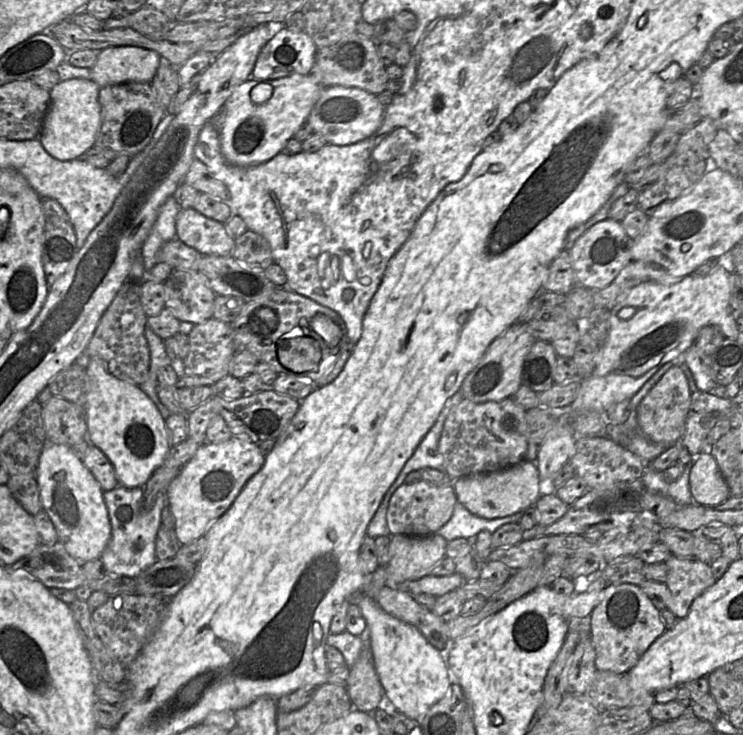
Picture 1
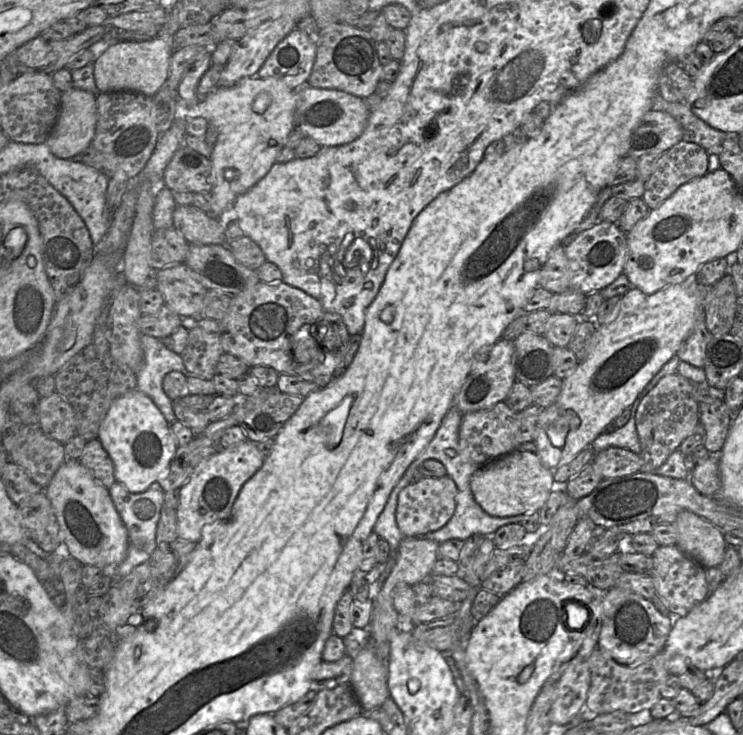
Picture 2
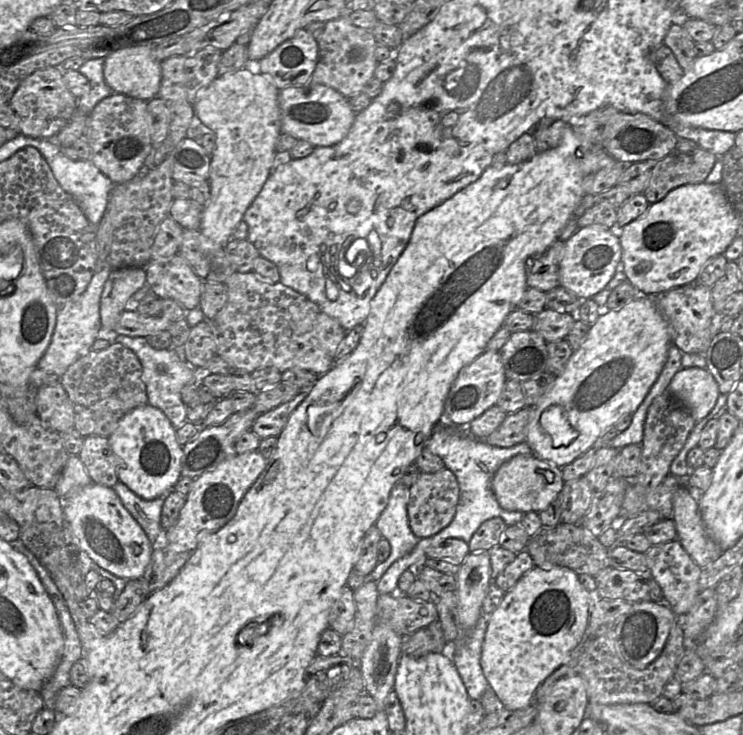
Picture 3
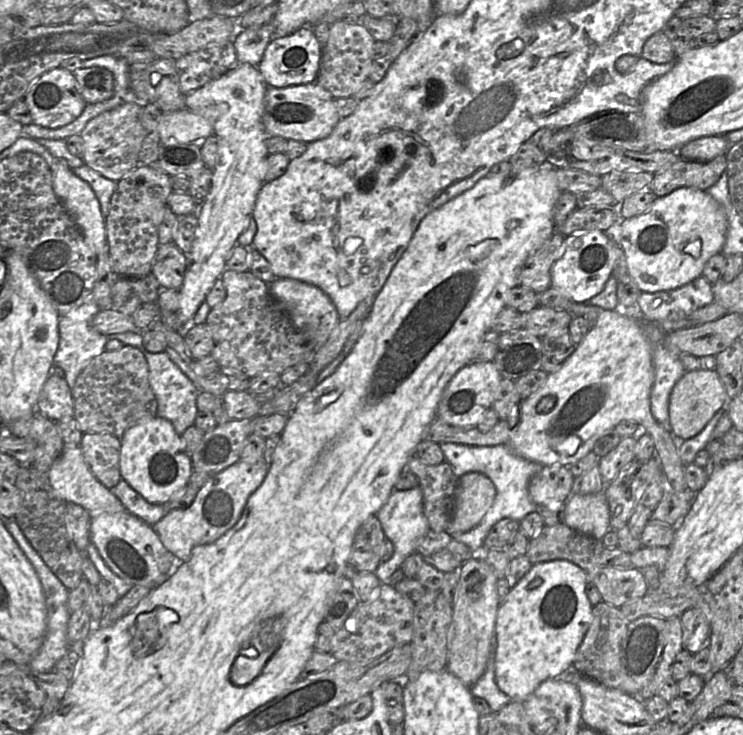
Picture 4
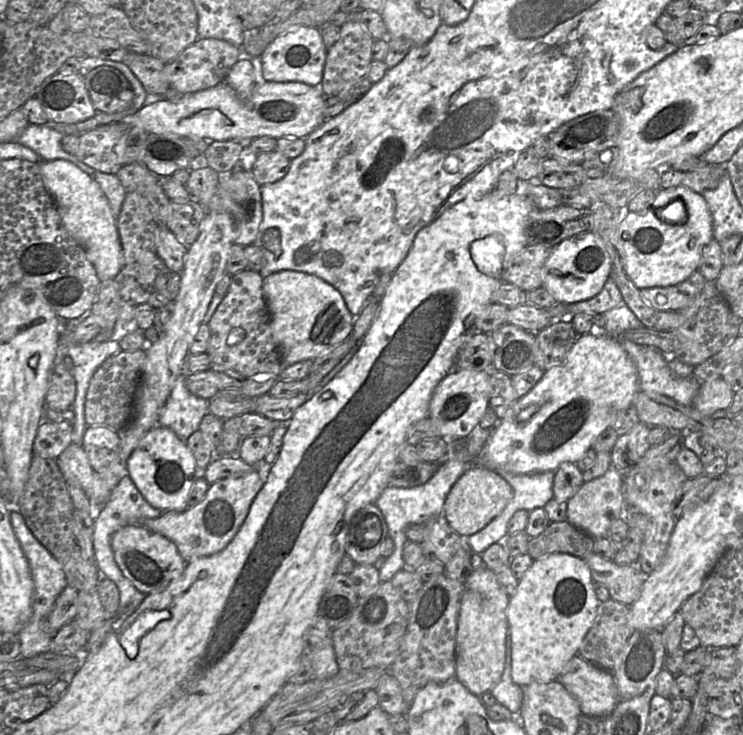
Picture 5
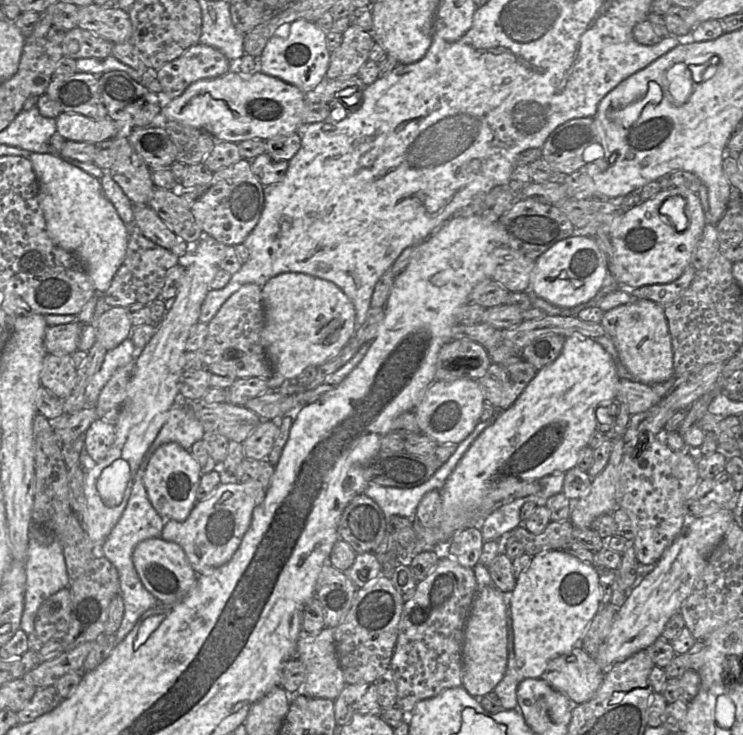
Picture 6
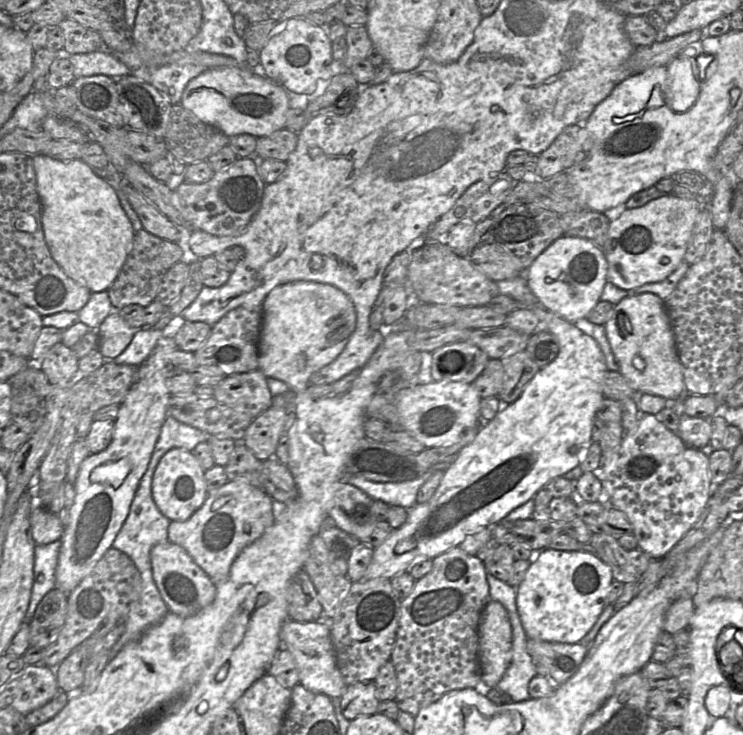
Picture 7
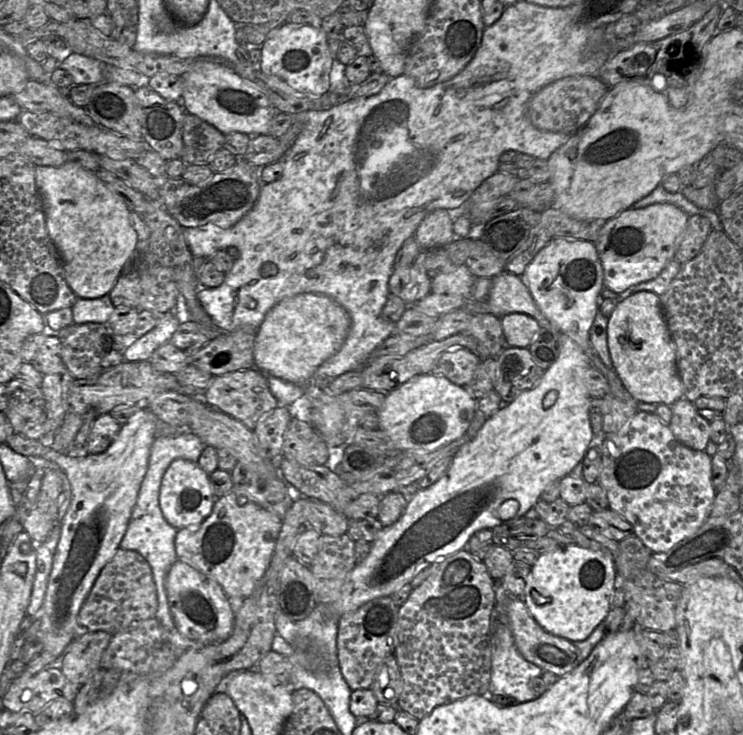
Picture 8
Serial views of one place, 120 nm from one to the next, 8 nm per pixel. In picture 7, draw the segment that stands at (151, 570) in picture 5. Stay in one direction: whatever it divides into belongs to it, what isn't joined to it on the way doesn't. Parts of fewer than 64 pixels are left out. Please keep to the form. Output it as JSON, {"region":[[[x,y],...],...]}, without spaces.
{"region":[[[163,542],[150,551],[153,580],[169,612],[190,617],[211,604],[216,596],[216,585],[179,545]]]}

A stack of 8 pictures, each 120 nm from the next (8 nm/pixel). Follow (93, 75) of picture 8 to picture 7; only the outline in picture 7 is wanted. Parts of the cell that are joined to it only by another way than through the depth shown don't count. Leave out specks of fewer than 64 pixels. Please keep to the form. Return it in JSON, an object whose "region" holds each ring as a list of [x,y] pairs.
{"region":[[[95,51],[82,54],[71,54],[69,57],[74,77],[105,75],[114,80],[131,74],[131,69],[115,58],[110,51]]]}

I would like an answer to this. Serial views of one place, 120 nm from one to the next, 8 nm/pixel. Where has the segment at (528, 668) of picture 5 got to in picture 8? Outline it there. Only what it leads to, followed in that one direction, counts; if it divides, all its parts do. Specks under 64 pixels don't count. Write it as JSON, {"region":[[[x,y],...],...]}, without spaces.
{"region":[[[576,544],[538,555],[531,567],[523,601],[533,619],[548,633],[571,642],[587,639],[604,622],[619,578],[612,559]]]}

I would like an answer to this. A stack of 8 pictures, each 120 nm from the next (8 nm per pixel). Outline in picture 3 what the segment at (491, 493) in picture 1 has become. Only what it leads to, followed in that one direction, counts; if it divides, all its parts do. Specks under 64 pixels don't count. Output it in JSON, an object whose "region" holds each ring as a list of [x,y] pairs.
{"region":[[[518,454],[503,463],[491,480],[493,494],[501,508],[522,513],[545,510],[564,486],[561,468],[534,454]]]}

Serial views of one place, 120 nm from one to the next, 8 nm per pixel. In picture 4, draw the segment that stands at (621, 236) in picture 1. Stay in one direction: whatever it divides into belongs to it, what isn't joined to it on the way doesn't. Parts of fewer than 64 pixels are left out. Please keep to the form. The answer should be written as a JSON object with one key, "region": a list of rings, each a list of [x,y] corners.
{"region":[[[593,229],[566,236],[563,250],[551,268],[551,287],[573,302],[588,302],[604,289],[616,259],[617,245],[604,231]]]}

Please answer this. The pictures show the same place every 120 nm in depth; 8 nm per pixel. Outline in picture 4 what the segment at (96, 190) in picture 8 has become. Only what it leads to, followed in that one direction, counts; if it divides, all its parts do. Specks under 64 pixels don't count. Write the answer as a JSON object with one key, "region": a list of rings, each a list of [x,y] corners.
{"region":[[[58,159],[50,168],[54,192],[82,231],[90,248],[97,255],[107,252],[105,217],[91,186],[75,175],[64,161]]]}

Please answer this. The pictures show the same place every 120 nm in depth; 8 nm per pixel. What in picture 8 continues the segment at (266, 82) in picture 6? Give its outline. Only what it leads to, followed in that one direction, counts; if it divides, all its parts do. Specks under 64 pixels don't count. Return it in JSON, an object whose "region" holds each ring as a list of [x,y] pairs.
{"region":[[[187,58],[187,59],[197,59],[197,60],[193,63],[192,68],[181,76],[183,78],[183,92],[182,92],[181,100],[183,101],[183,109],[185,112],[195,115],[199,117],[200,119],[206,121],[207,123],[209,123],[210,125],[218,129],[224,135],[227,135],[230,133],[245,133],[249,135],[252,139],[253,136],[269,134],[269,129],[270,129],[273,118],[275,117],[275,115],[277,115],[277,113],[281,113],[281,111],[277,110],[270,103],[269,99],[266,97],[266,95],[260,90],[260,88],[255,83],[239,76],[233,70],[231,65],[224,63],[223,61],[220,61],[220,59],[215,59],[215,58]]]}

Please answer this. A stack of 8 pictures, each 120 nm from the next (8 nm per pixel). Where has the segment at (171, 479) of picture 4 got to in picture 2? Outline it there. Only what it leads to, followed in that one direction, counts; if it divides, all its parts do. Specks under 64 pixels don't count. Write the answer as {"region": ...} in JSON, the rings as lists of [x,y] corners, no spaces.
{"region":[[[138,389],[114,400],[100,424],[97,439],[113,462],[116,481],[131,493],[144,492],[156,483],[178,448],[162,412],[148,395]]]}

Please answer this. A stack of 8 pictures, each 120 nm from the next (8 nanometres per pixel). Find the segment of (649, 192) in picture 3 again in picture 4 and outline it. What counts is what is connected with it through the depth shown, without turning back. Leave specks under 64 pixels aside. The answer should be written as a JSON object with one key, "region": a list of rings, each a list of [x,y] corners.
{"region":[[[726,154],[709,162],[682,159],[664,171],[653,173],[651,191],[657,197],[668,195],[680,187],[706,191],[720,179],[726,167]]]}

